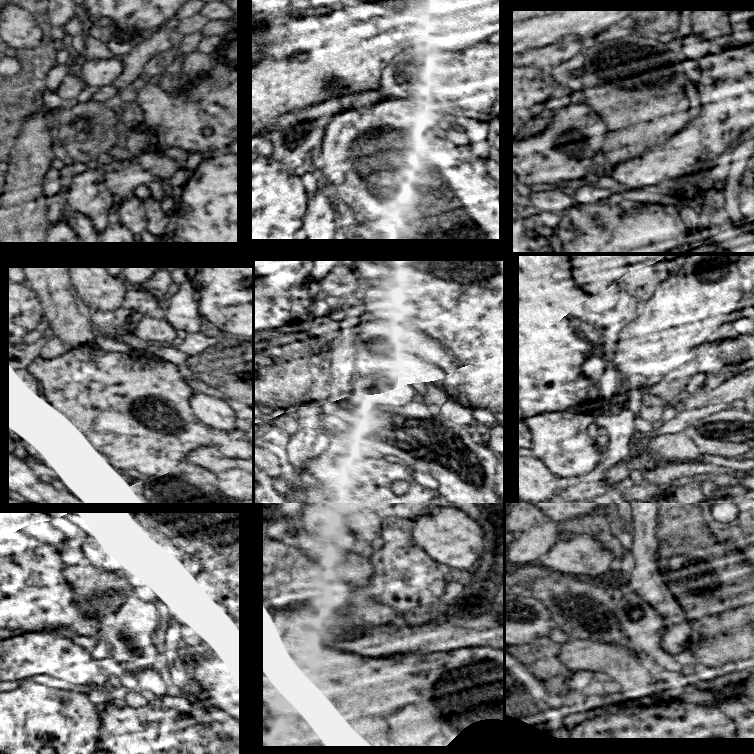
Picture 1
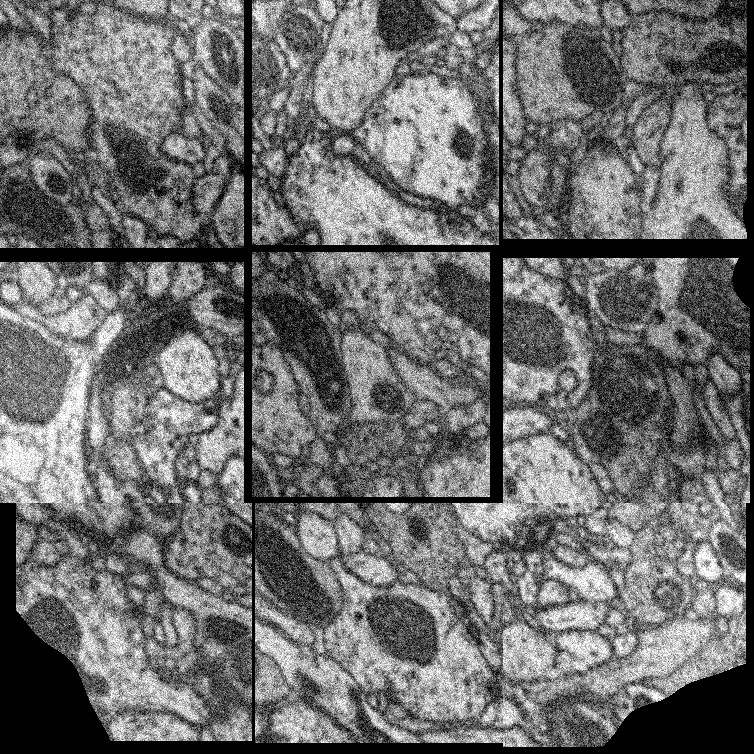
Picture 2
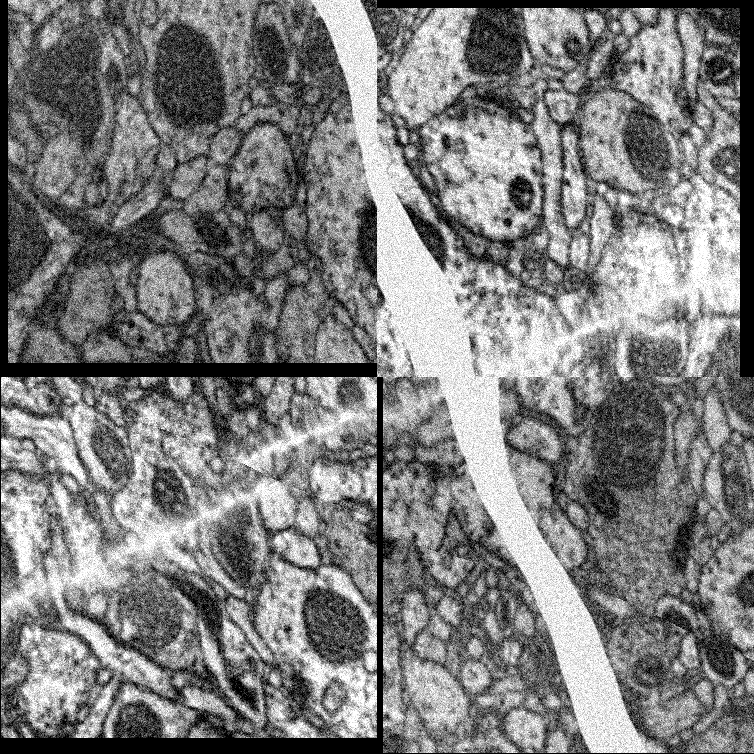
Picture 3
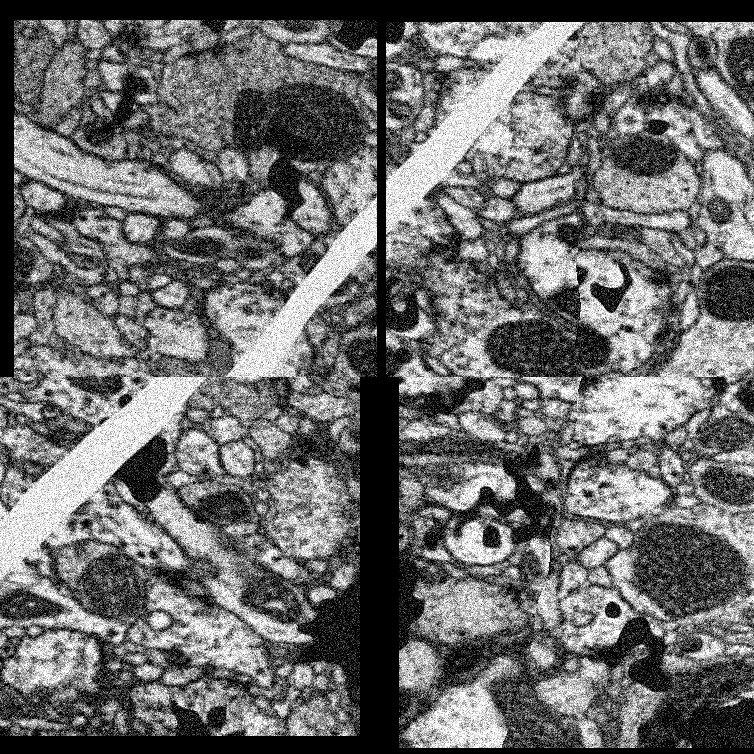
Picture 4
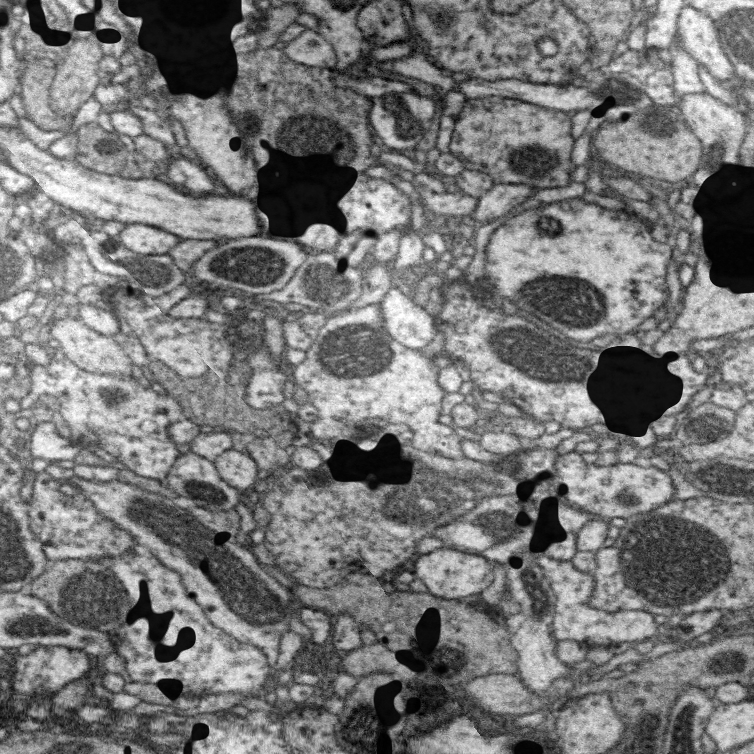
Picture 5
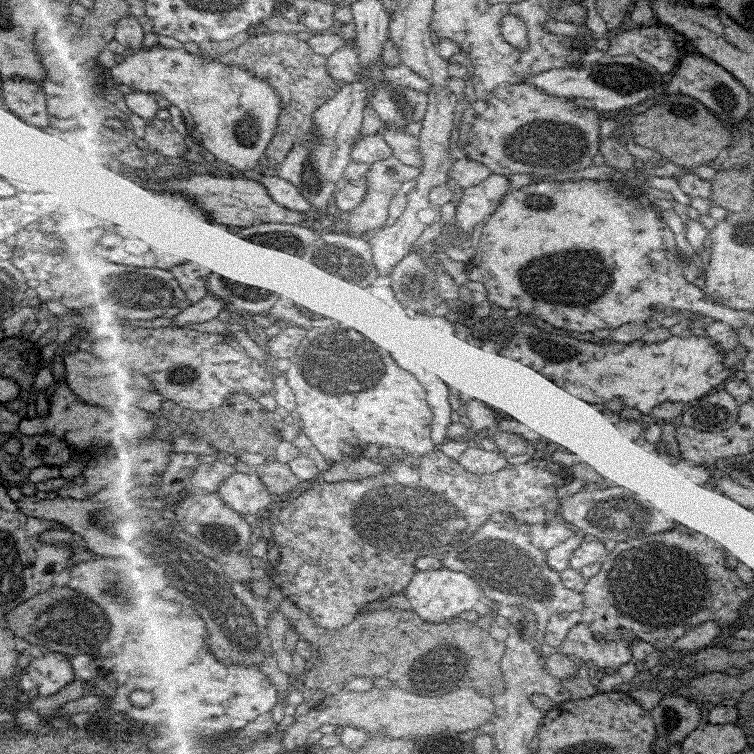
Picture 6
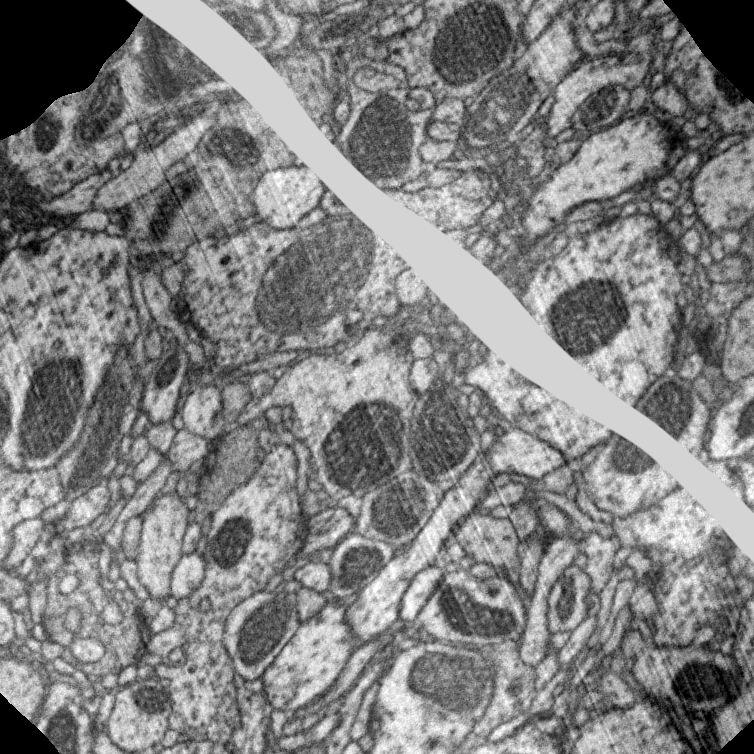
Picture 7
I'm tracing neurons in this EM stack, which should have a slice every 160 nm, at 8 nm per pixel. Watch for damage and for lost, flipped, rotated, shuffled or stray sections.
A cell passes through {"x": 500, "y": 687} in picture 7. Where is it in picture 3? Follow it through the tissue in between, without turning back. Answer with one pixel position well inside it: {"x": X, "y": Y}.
{"x": 639, "y": 508}

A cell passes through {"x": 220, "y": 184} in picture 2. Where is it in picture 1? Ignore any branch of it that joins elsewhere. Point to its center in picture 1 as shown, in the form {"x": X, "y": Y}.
{"x": 620, "y": 427}

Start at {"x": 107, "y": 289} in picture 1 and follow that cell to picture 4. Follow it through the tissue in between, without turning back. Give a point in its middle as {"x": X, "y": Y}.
{"x": 78, "y": 323}

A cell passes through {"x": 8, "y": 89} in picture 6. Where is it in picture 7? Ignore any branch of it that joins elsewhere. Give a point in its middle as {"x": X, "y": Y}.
{"x": 247, "y": 741}

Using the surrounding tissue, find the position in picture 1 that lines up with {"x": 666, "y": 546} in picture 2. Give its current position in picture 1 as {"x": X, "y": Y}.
{"x": 137, "y": 107}

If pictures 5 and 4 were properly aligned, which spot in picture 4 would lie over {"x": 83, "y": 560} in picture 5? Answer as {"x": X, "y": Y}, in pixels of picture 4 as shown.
{"x": 90, "y": 546}

